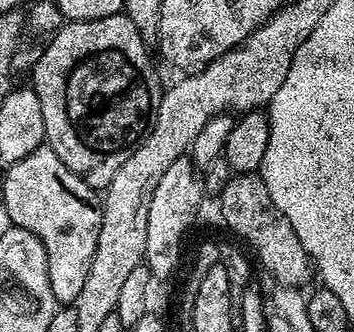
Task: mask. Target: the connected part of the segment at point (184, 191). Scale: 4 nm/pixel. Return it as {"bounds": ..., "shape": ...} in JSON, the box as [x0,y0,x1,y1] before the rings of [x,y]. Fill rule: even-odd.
{"bounds":[145,157,202,280],"shape":[[[190,157],[172,161],[164,177],[156,184],[156,193],[148,205],[148,241],[146,242],[145,267],[155,280],[166,279],[178,267],[182,259],[182,238],[194,223],[202,207],[202,179],[199,168]]]}

